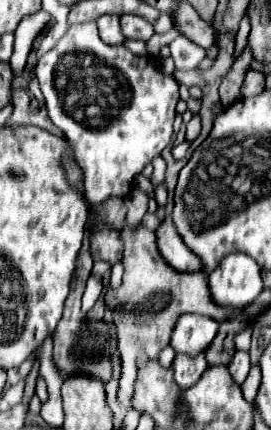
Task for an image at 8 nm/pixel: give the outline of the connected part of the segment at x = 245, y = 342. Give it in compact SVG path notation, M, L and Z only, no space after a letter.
M245 327L243 331L239 331L235 335L235 347L241 349L241 351L249 351L249 343L251 343L252 329Z

